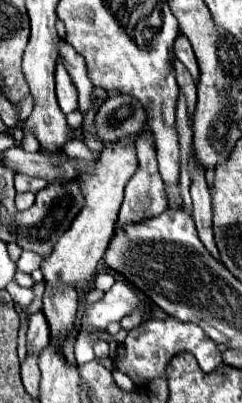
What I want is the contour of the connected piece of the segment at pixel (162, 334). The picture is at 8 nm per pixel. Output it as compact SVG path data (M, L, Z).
M173 317L149 319L145 323L141 323L137 329L129 331L123 345L125 345L125 359L123 359L123 365L119 367L119 371L123 371L125 375L129 375L133 379L137 377L137 385L147 385L153 379L165 375L165 367L171 361L171 357L181 351L193 353L199 361L199 367L205 373L211 373L221 365L221 353L217 351L217 345L203 333L203 329L197 323L177 321Z

